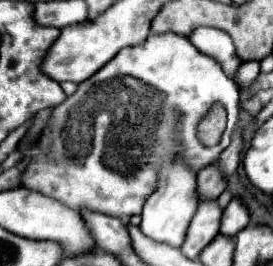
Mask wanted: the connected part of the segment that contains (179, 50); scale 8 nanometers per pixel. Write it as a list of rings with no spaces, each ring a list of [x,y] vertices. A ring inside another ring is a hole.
[[[170,32],[150,34],[144,44],[118,52],[118,56],[114,56],[106,68],[100,68],[90,80],[78,84],[78,90],[52,110],[52,128],[58,130],[58,138],[54,138],[50,148],[46,140],[38,144],[42,152],[30,166],[24,168],[20,174],[20,184],[56,198],[74,210],[102,212],[108,216],[122,216],[122,220],[126,220],[142,212],[146,198],[158,188],[160,160],[170,156],[174,148],[178,148],[180,158],[186,160],[184,164],[194,172],[200,172],[218,160],[222,150],[228,148],[230,134],[238,122],[238,92],[238,84],[222,72],[220,64],[214,58],[198,52],[188,38]],[[214,102],[220,102],[226,108],[228,126],[220,144],[206,148],[196,138],[196,126]]]

